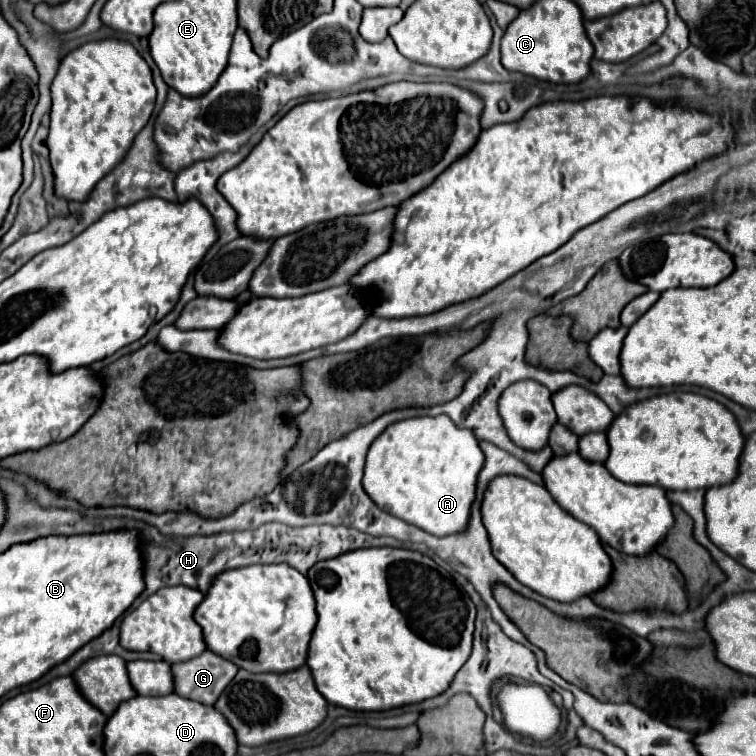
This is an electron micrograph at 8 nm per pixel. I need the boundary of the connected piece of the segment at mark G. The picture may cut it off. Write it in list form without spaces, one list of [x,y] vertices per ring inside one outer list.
[[[205,651],[199,657],[173,665],[175,693],[203,705],[215,705],[235,673],[237,665],[213,651]]]

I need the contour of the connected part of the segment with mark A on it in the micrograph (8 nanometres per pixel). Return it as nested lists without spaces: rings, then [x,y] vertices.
[[[447,415],[413,417],[395,421],[373,441],[367,451],[363,489],[383,511],[445,537],[465,529],[481,467],[483,451],[471,429],[453,425]]]

